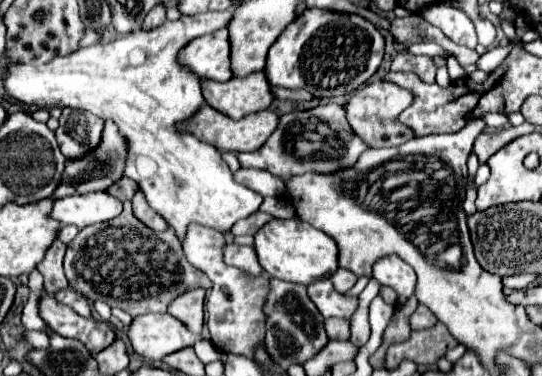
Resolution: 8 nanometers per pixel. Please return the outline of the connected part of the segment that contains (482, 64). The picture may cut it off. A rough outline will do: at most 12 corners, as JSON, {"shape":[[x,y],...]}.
{"shape":[[490,48],[478,60],[478,68],[492,72],[506,56],[508,48]]}

